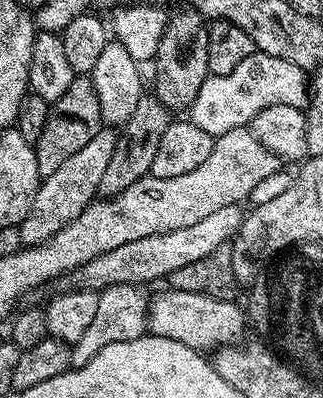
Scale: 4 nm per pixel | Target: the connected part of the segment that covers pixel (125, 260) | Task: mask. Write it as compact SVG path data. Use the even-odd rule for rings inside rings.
M239 206L221 208L218 212L205 216L205 220L189 224L189 228L177 228L173 232L145 236L145 240L132 240L129 244L121 244L121 248L113 248L113 252L105 252L84 263L83 266L76 267L73 271L74 289L102 292L111 286L155 282L158 278L170 279L177 268L183 268L193 260L204 259L209 252L227 246L234 239L245 217L244 211L241 211Z

